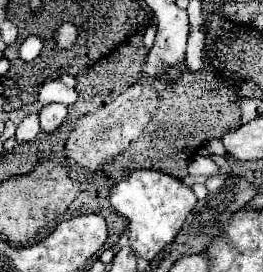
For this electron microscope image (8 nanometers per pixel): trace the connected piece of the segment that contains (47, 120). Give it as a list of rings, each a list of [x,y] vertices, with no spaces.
[[[49,103],[45,107],[41,107],[41,129],[43,131],[55,131],[63,119],[67,115],[67,107],[65,105],[59,105],[59,103]]]

